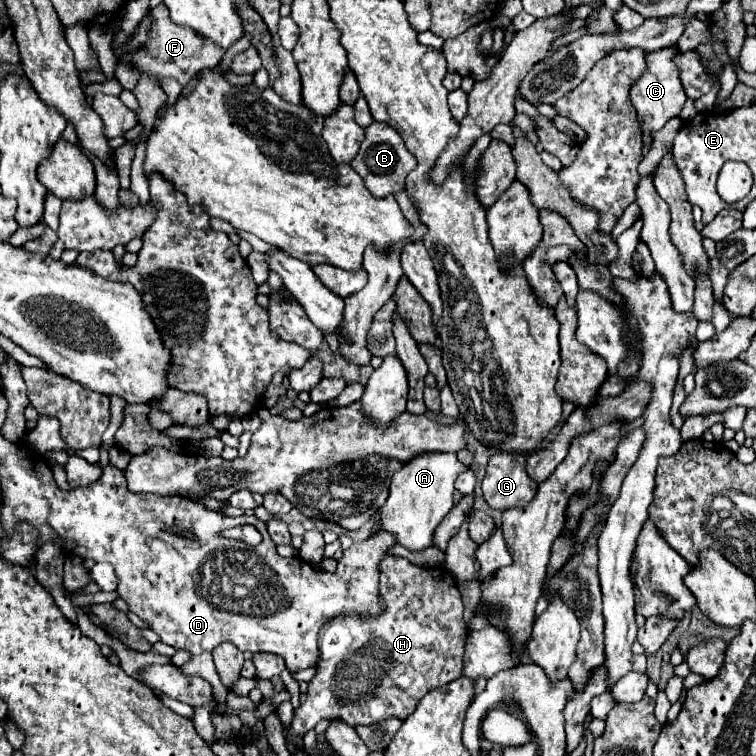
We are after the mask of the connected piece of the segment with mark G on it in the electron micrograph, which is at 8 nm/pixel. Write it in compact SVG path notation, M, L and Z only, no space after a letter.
M509 452L491 454L481 488L487 504L497 510L527 506L537 492L525 470L525 456Z

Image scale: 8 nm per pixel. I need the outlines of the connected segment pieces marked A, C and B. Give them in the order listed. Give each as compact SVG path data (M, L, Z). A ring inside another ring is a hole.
M423 452L407 464L401 466L399 472L391 478L389 498L381 506L381 526L397 536L397 542L411 552L433 546L435 526L449 514L453 508L453 484L467 466L459 462L453 452Z
M667 46L663 50L655 50L655 52L647 52L645 54L645 62L647 68L645 72L635 80L635 84L631 86L631 102L637 110L637 118L639 118L639 126L645 134L653 134L657 130L661 130L671 118L675 118L679 114L679 110L683 108L687 96L685 90L681 86L679 80L679 68L673 62L675 56L679 54L677 46Z
M371 122L365 128L365 140L359 148L359 154L351 162L351 166L363 178L363 182L367 184L367 190L375 198L385 198L393 192L403 190L405 178L415 168L415 164L417 164L417 160L415 160L415 156L411 156L411 152L407 152L399 132L395 132L395 128L391 128L389 124L381 124L381 122Z

